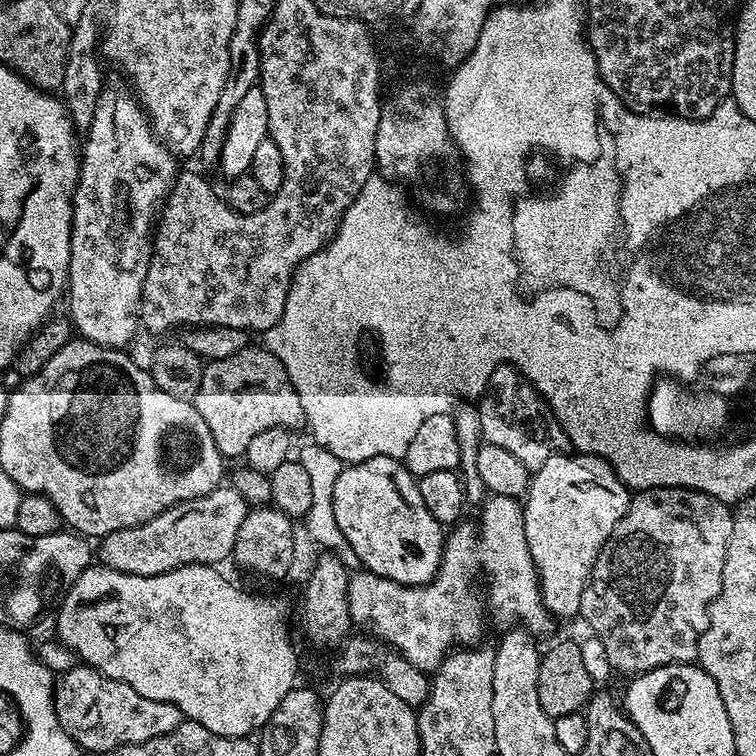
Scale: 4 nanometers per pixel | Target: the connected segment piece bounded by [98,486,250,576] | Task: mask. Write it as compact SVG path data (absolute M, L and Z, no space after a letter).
M221 486L210 490L210 494L202 494L202 498L194 498L193 500L187 500L181 504L175 504L170 510L166 510L162 514L158 514L154 518L150 518L150 522L145 524L139 524L133 528L127 528L126 530L114 530L114 534L103 537L98 544L98 560L105 568L113 568L119 572L125 572L126 574L138 574L139 576L153 576L154 574L162 574L163 572L169 572L175 568L181 568L184 564L210 564L213 566L223 565L223 560L226 561L231 557L234 550L234 542L238 538L238 526L242 526L242 518L246 518L246 514L250 511L250 507L247 501L244 500L242 494L238 492L234 487Z

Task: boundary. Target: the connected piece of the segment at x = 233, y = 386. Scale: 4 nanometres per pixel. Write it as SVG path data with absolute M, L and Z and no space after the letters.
M249 346L238 354L230 354L230 358L207 361L194 403L198 414L206 418L206 426L210 426L210 434L214 434L214 442L225 458L243 457L250 438L262 434L262 430L296 430L305 423L302 402L286 374L284 362L263 346Z

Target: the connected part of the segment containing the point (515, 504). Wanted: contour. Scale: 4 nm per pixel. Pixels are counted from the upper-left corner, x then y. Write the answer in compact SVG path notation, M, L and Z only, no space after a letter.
M489 495L487 499L479 505L480 511L480 537L476 537L476 528L467 522L461 522L447 533L444 541L444 553L440 559L440 569L436 571L436 577L428 584L399 584L390 578L382 578L378 574L367 570L356 570L348 577L348 605L350 606L350 614L352 615L353 625L357 629L367 630L377 641L385 640L389 649L395 650L400 655L405 656L410 663L423 672L432 674L440 667L442 661L448 657L449 652L453 651L457 646L472 646L477 643L476 640L484 632L484 608L480 605L480 596L472 589L472 579L479 574L480 568L488 575L488 608L492 611L492 616L500 624L508 624L504 626L523 626L527 631L533 634L541 634L554 623L553 617L550 615L547 608L544 606L544 599L540 593L540 576L536 573L534 566L534 558L530 552L530 546L526 540L526 530L524 529L524 509L521 501L514 496L493 496Z

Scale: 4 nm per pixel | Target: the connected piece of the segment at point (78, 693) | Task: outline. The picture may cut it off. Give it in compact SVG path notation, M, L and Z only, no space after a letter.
M77 666L63 673L54 688L56 697L56 713L61 726L70 734L77 749L103 754L106 750L114 750L118 746L127 744L141 744L150 738L158 738L162 734L170 734L179 724L186 719L170 702L158 702L154 698L142 698L138 690L126 686L126 682L118 682L109 676L103 676L97 668Z

